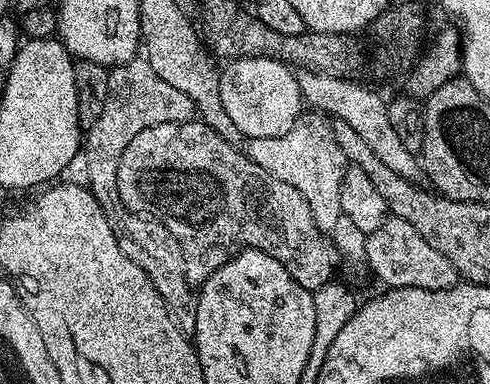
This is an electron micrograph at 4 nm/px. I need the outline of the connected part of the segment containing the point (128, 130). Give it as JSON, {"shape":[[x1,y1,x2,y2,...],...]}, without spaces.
{"shape":[[136,56,125,64,110,67,105,108,101,108,101,116,97,116,92,126,86,127,85,141,81,146,82,161,87,161,85,185,97,200,105,220,109,220,115,243,125,256,129,256,129,260,142,268,145,276,149,276,153,288,157,288,161,300,165,300,169,316,179,331,188,336,194,335,197,324,197,294,185,272,181,244,177,244,173,232,165,229,160,222,135,214,119,199,117,168,121,164,121,156,125,156,125,148,129,148,129,140,133,140,137,132,145,132,145,128,153,128,157,124,189,122,195,113,195,105,189,96,161,80,147,61]]}

